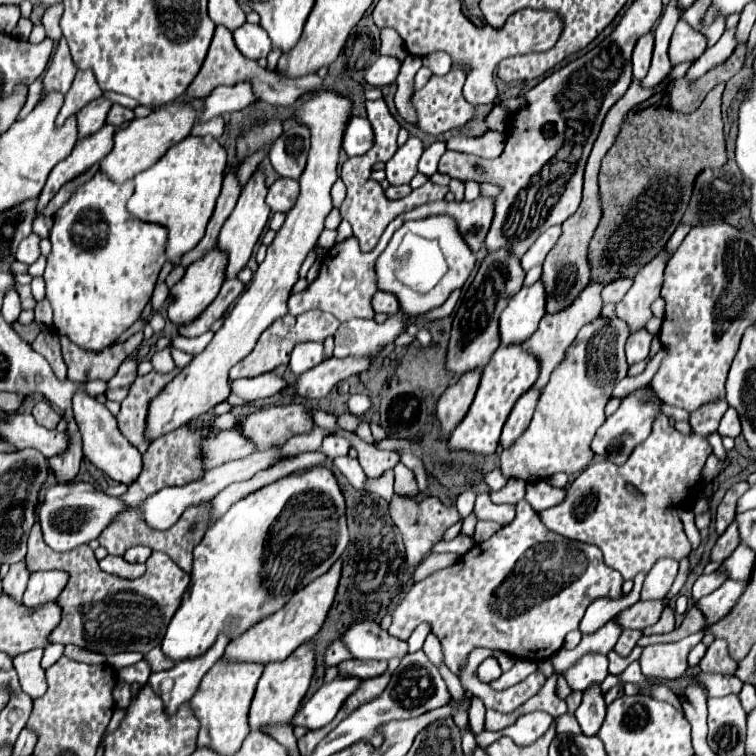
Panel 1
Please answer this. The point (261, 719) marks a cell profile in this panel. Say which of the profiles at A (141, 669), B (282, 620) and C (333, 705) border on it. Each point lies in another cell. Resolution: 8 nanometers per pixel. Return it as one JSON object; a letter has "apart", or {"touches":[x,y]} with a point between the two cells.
{"A":"apart","B":{"touches":[289,654]},"C":{"touches":[295,712]}}

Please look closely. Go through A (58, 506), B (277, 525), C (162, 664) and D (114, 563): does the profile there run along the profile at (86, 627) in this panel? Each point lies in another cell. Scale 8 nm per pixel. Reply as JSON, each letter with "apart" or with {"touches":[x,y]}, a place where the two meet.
{"A":{"touches":[54,549]},"B":{"touches":[176,609]},"C":{"touches":[150,649]},"D":{"touches":[119,576]}}

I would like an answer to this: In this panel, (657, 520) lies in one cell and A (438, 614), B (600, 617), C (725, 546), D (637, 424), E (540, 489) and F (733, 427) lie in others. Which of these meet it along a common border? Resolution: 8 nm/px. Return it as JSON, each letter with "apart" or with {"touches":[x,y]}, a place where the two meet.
{"A":{"touches":[582,542]},"B":{"touches":[638,573]},"C":"apart","D":{"touches":[632,449]},"E":{"touches":[555,504]},"F":{"touches":[721,418]}}

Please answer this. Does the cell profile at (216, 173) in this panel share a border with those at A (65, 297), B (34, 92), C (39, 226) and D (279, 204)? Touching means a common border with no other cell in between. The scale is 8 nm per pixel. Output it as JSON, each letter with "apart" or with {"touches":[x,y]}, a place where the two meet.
{"A":{"touches":[146,221]},"B":"apart","C":"apart","D":"apart"}

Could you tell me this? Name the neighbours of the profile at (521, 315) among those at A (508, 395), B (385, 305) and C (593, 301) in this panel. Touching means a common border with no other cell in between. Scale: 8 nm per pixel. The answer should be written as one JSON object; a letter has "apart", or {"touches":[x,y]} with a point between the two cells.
{"A":{"touches":[510,344]},"B":"apart","C":{"touches":[536,329]}}

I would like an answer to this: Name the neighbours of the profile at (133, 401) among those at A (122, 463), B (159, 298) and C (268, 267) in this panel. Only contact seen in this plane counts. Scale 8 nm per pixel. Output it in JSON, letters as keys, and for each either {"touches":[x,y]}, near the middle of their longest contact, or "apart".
{"A":{"touches":[125,438]},"B":"apart","C":{"touches":[150,403]}}

